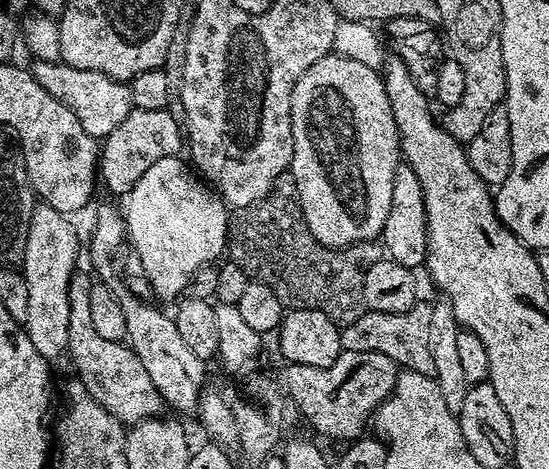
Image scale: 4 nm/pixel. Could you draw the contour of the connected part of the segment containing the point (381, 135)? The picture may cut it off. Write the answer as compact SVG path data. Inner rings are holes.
M330 52L299 76L295 92L291 92L291 132L291 173L311 236L315 236L319 244L338 248L380 239L383 224L387 224L387 212L391 212L391 184L403 162L399 132L384 77L366 64Z

